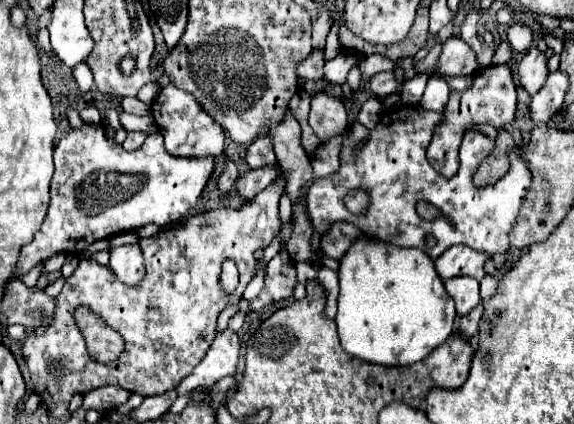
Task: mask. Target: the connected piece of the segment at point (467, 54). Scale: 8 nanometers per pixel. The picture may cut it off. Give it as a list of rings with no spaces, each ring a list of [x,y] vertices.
[[[459,36],[447,38],[439,58],[439,74],[473,76],[477,70],[479,70],[479,62],[473,48],[467,46]]]

